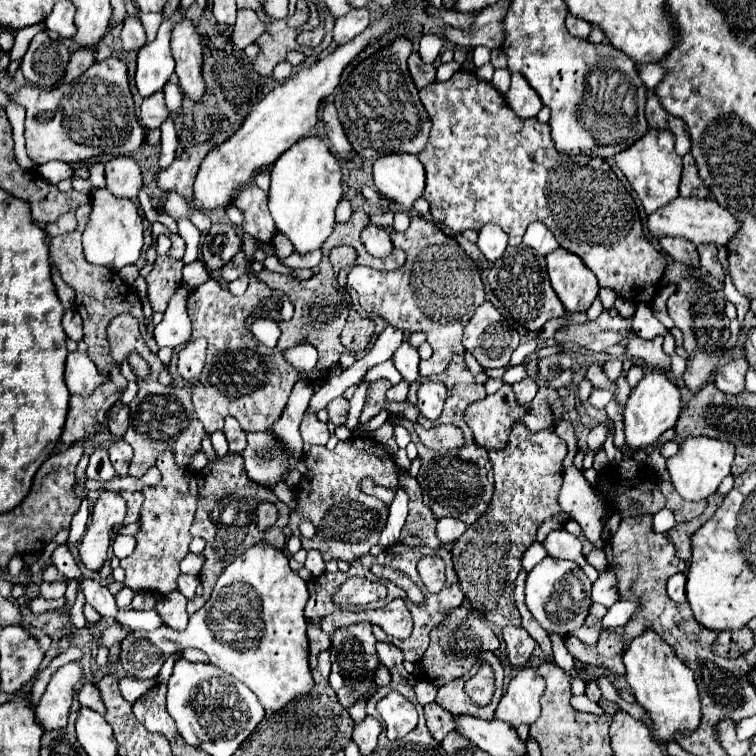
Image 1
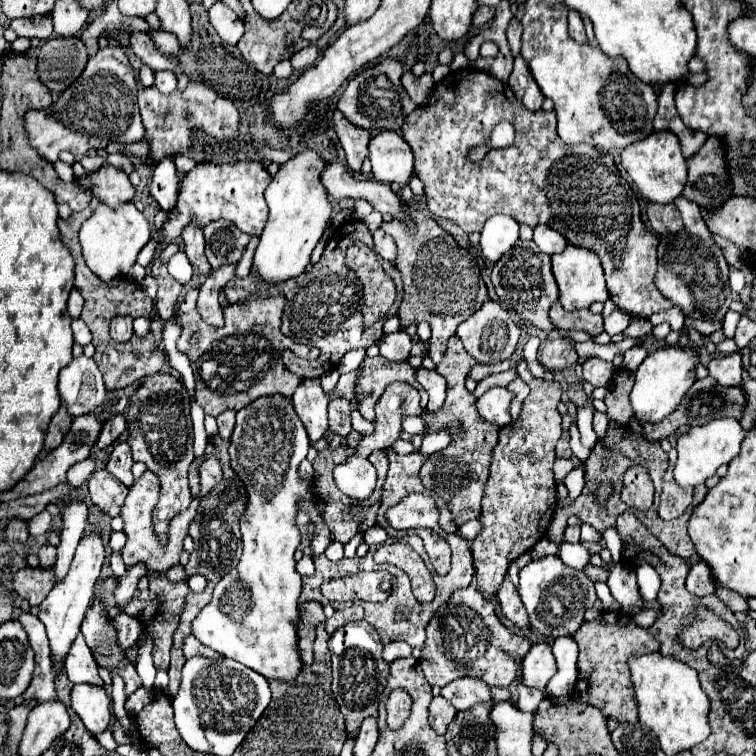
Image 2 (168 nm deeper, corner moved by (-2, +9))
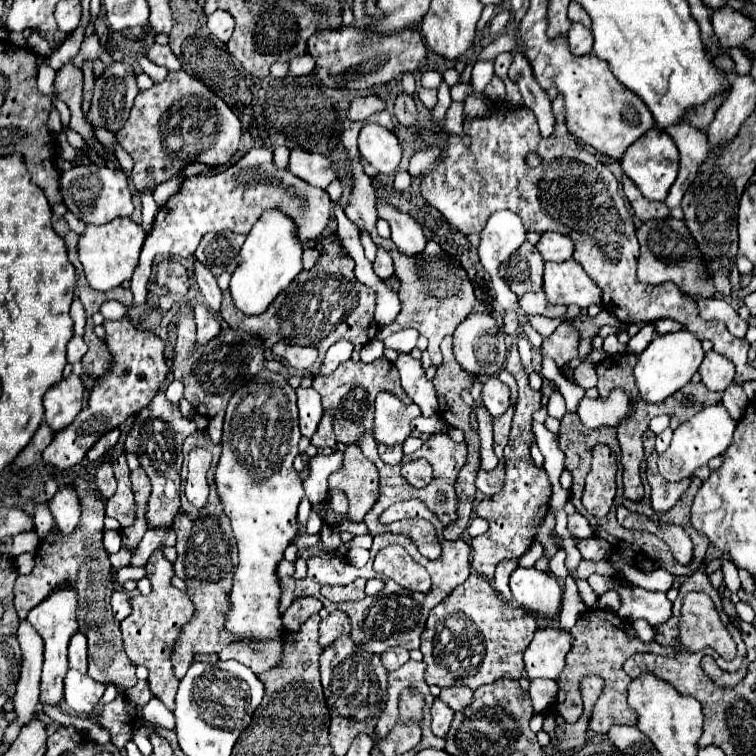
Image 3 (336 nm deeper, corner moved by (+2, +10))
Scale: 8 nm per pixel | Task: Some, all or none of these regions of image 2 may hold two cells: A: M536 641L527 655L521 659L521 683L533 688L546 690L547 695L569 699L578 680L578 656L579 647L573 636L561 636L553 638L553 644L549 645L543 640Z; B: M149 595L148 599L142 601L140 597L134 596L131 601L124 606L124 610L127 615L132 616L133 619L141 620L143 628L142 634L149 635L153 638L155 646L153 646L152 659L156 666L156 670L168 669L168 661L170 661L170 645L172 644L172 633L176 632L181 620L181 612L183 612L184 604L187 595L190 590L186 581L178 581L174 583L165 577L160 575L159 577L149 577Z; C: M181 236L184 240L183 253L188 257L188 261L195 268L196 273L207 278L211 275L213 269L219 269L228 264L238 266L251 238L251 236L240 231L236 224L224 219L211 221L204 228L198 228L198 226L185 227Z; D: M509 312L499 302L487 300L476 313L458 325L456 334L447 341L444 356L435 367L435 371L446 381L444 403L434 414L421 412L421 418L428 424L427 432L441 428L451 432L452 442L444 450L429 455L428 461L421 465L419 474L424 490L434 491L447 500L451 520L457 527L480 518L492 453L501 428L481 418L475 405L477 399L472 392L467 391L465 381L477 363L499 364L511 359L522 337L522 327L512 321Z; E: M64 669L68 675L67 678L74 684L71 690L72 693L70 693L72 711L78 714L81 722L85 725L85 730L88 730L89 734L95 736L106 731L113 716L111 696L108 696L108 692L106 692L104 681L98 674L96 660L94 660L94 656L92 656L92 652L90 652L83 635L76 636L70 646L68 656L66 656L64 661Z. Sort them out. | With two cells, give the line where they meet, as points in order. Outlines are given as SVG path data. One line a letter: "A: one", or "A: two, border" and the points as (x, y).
A: two, border (551, 645), (557, 669), (545, 685), (545, 689)
B: one
C: two, border (203, 228), (204, 253), (212, 269)
D: two, border (456, 333), (463, 348), (477, 362)
E: two, border (74, 684), (87, 682), (93, 685), (104, 686)

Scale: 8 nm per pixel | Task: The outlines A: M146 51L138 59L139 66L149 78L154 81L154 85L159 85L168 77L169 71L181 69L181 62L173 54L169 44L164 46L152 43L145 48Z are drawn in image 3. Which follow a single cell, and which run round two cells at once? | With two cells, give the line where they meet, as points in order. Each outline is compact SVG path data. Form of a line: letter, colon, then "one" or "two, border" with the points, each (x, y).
A: two, border (142, 55), (154, 63), (163, 66), (168, 71)

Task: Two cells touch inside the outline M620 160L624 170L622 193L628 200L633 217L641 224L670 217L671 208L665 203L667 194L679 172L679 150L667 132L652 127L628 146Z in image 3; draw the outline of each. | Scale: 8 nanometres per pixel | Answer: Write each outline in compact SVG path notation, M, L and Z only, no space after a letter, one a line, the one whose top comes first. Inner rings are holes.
M652 127L641 138L628 146L620 160L623 174L639 188L644 198L650 201L665 201L679 172L679 150L667 132Z
M626 175L622 179L622 193L625 195L625 199L628 200L633 217L635 217L638 224L649 221L660 221L663 218L670 217L671 208L666 206L665 201L650 201L644 198L639 188Z

